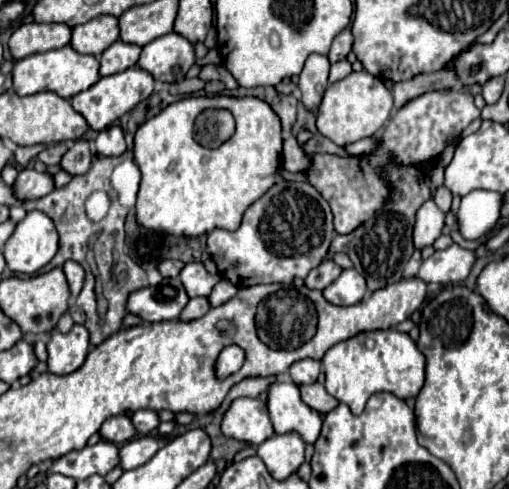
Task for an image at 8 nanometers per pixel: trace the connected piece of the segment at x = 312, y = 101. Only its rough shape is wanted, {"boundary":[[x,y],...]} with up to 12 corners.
{"boundary":[[314,53],[300,73],[302,103],[316,111],[328,87],[328,57]]}

